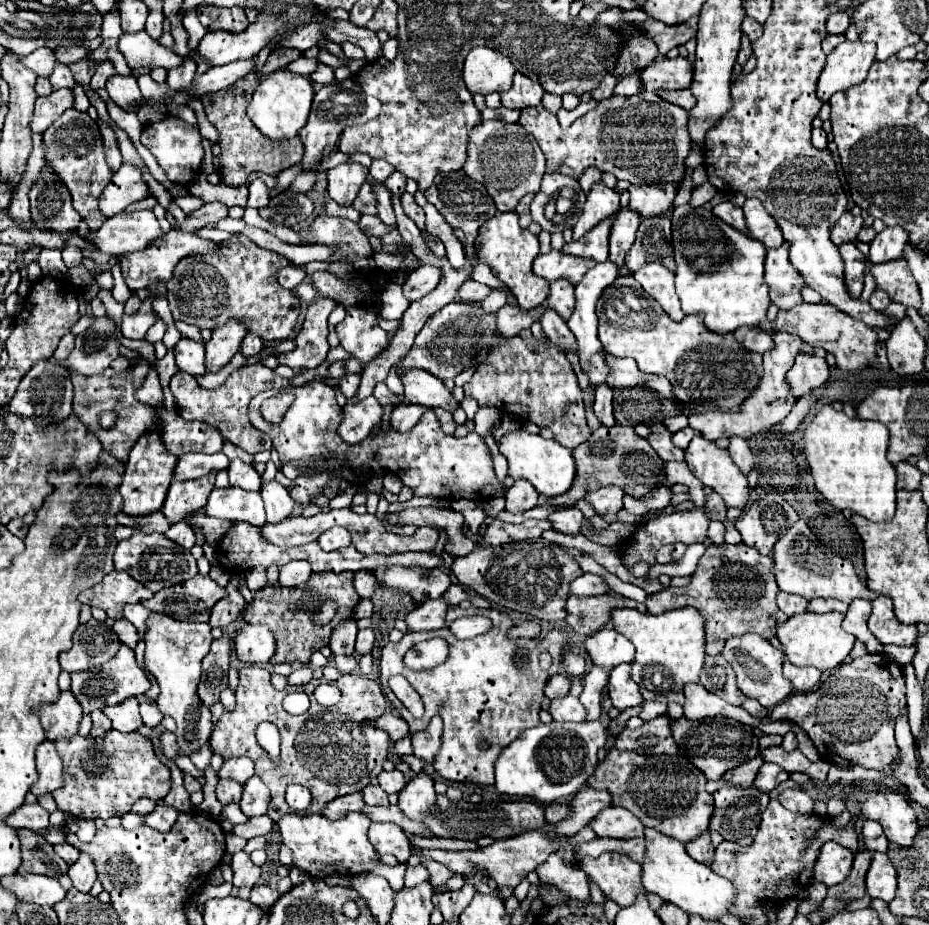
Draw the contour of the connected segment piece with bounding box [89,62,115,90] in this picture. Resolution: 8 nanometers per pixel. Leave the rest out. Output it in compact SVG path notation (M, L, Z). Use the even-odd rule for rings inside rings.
M101 62L99 66L97 66L97 70L95 70L95 74L93 74L93 78L91 78L91 90L97 90L97 88L105 88L105 82L107 82L107 78L109 76L113 76L115 74L115 68L113 68L113 64L109 64L109 62Z

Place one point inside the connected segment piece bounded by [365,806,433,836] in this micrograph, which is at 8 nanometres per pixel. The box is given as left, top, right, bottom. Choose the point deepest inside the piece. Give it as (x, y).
(392, 814)

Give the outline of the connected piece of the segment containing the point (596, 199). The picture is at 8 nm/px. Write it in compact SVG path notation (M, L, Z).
M597 184L587 194L585 208L573 226L573 240L583 238L591 228L595 228L599 222L609 218L613 212L619 210L619 194L611 188L605 188L603 184Z

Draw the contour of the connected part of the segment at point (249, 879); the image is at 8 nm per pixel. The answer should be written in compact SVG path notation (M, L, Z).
M235 852L231 866L233 866L233 874L235 874L233 876L233 886L253 888L257 884L259 876L261 876L261 868L255 866L245 852Z

